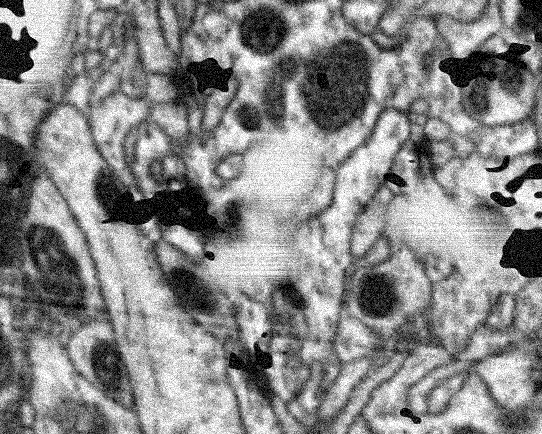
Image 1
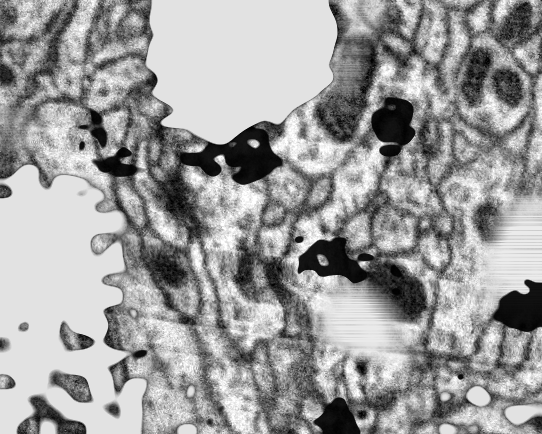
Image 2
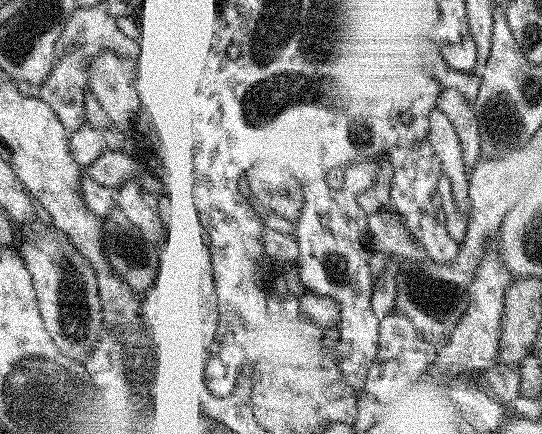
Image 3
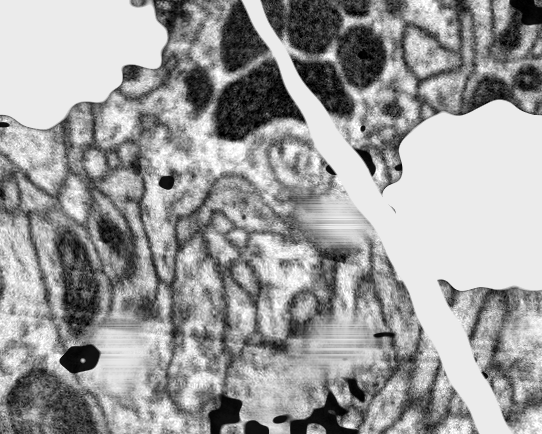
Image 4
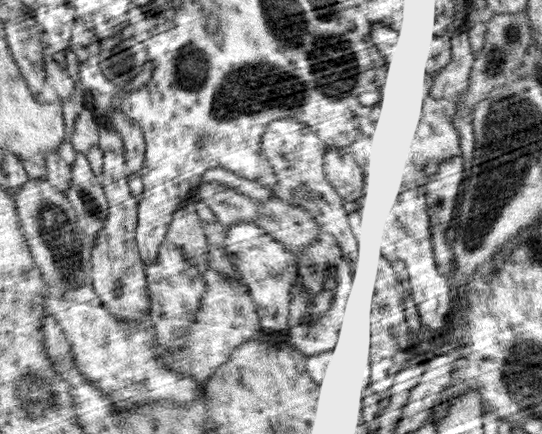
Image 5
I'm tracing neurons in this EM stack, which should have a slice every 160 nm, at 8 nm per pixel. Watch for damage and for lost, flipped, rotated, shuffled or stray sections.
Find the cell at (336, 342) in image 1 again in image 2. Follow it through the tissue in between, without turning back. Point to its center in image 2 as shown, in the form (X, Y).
(377, 365)

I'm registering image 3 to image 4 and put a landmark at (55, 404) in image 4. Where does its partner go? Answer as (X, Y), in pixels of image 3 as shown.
(52, 386)

